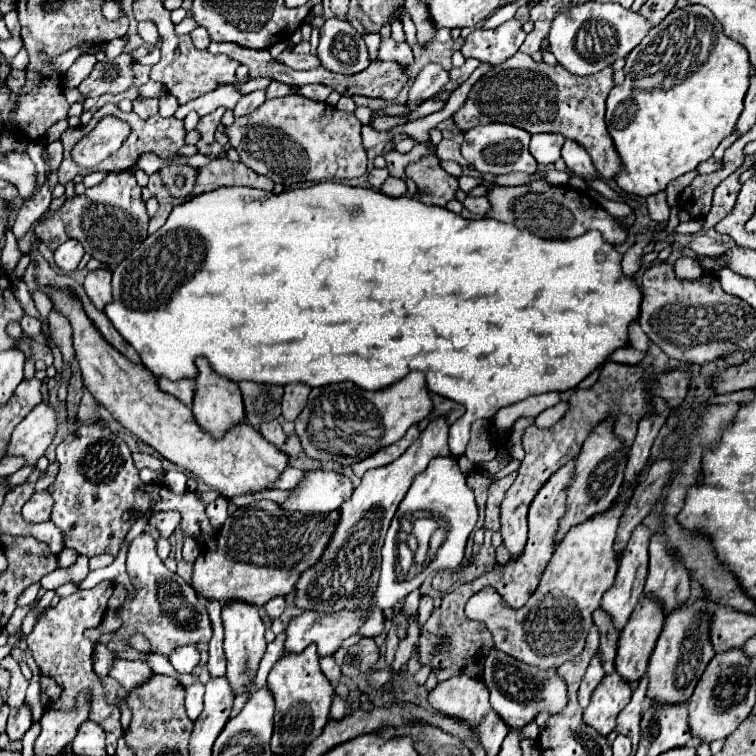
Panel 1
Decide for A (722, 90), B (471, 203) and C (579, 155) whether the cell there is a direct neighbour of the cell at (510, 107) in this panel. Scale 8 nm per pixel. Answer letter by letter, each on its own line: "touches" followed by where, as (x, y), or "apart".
A: touches (609, 134)
B: apart
C: touches (587, 154)

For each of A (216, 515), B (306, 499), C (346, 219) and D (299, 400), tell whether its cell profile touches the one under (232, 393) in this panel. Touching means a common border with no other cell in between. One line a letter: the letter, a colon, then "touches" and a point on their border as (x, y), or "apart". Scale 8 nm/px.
A: apart
B: apart
C: touches (211, 368)
D: apart

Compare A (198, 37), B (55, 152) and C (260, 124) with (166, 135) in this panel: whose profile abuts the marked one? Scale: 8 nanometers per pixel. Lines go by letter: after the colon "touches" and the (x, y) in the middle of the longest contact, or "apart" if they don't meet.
A: apart
B: touches (62, 154)
C: apart

